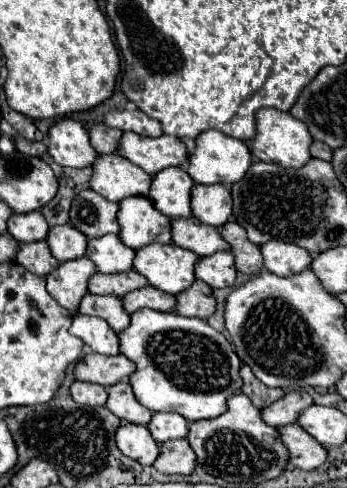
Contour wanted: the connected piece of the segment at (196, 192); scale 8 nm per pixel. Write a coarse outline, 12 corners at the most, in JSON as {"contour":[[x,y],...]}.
{"contour":[[194,184],[190,208],[220,228],[232,214],[230,190]]}

